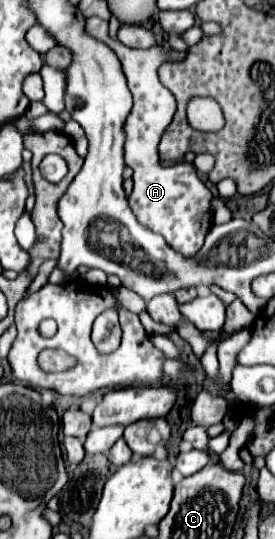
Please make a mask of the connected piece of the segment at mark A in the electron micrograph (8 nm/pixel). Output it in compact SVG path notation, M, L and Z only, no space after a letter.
M92 16L86 20L86 30L94 34L94 38L106 42L120 58L124 74L128 78L128 88L132 92L132 110L126 118L126 146L124 146L124 162L134 170L134 190L130 194L130 208L138 222L148 230L160 234L170 248L178 250L182 256L194 256L210 232L212 220L208 214L212 192L200 180L196 168L188 162L176 162L172 166L164 166L158 158L158 142L172 122L176 100L174 94L158 80L158 66L166 60L184 58L186 52L164 50L162 46L152 46L150 50L130 50L122 42L116 42L108 36L108 22Z

